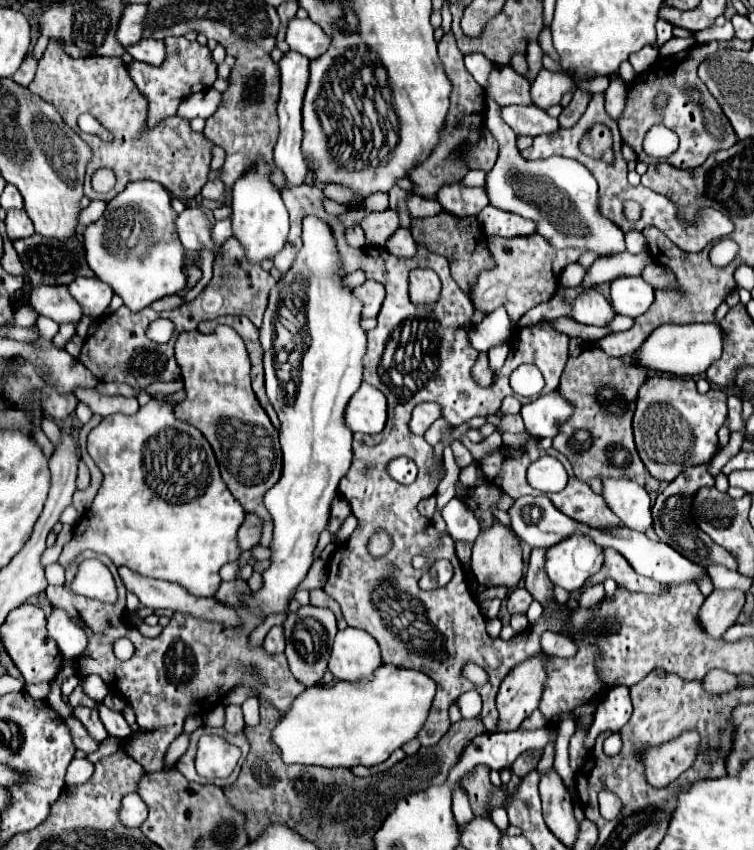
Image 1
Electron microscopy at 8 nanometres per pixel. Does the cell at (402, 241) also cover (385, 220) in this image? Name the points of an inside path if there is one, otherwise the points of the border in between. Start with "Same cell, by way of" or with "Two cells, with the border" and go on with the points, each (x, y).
Two cells, with the border (385, 248), (388, 239), (396, 232), (396, 229), (399, 229), (401, 226)

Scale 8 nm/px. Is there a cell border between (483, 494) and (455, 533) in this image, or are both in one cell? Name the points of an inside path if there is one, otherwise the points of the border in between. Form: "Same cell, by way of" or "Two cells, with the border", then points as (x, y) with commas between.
Two cells, with the border (456, 496), (458, 499), (461, 499), (466, 505), (468, 505), (468, 507), (476, 514), (477, 520), (480, 520), (481, 523), (481, 530)

